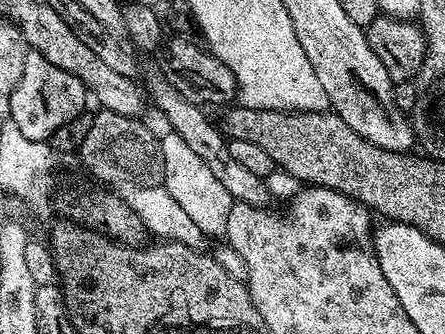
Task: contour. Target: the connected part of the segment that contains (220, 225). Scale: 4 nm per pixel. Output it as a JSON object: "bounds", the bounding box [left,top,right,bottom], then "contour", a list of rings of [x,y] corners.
{"bounds":[162,132,233,240],"contour":[[[174,132],[168,133],[167,139],[162,139],[162,149],[168,154],[167,162],[167,185],[166,190],[169,196],[173,196],[173,200],[177,200],[177,204],[181,204],[187,215],[192,217],[197,223],[197,228],[201,228],[201,232],[205,232],[208,239],[215,240],[223,233],[228,233],[229,227],[233,222],[233,199],[230,192],[218,180],[217,176],[209,170],[208,164],[193,149],[189,148],[185,140]]]}

